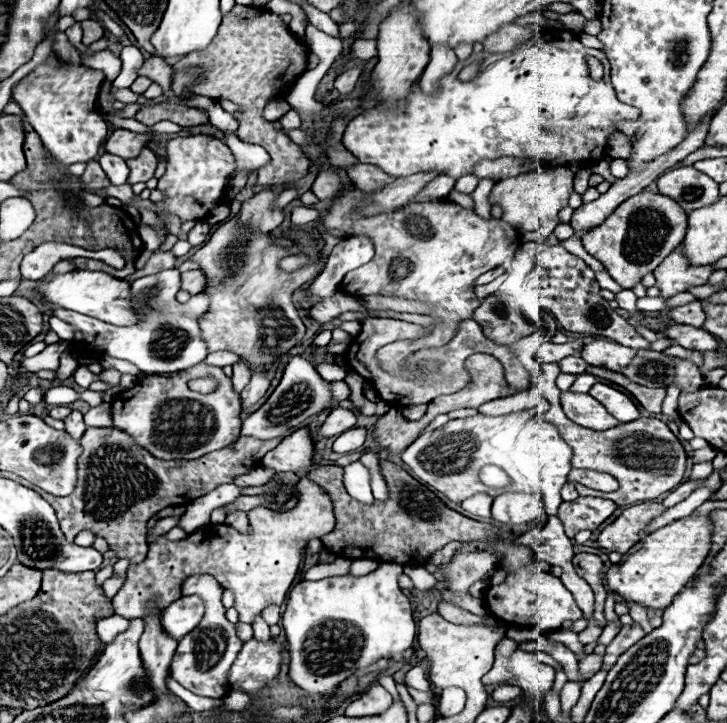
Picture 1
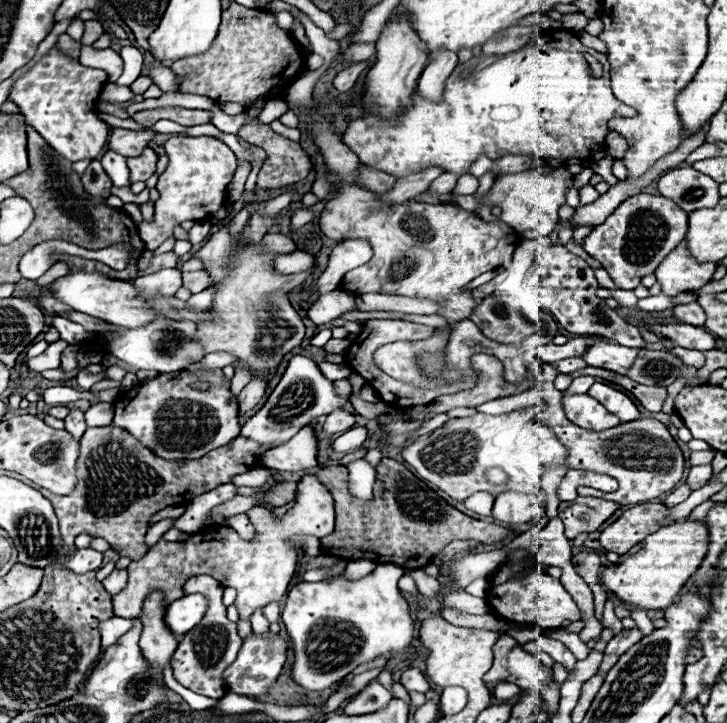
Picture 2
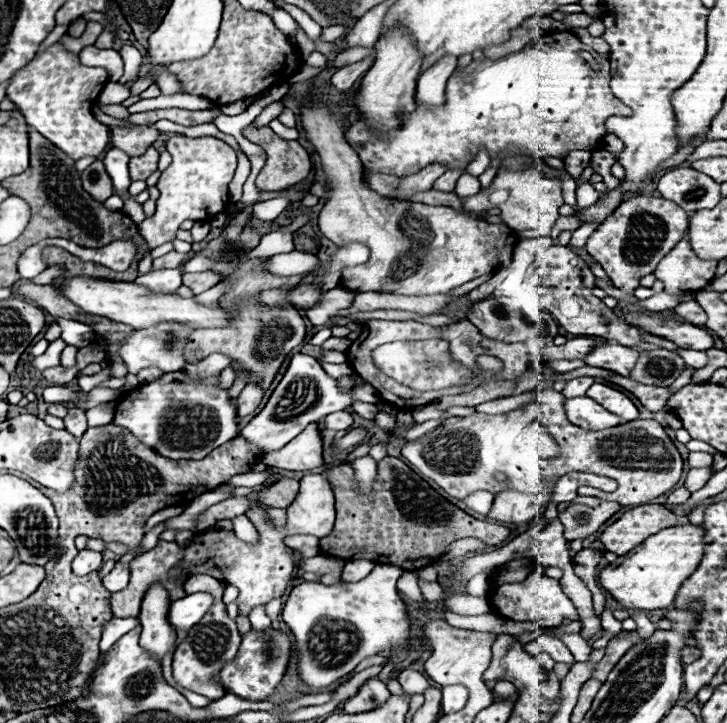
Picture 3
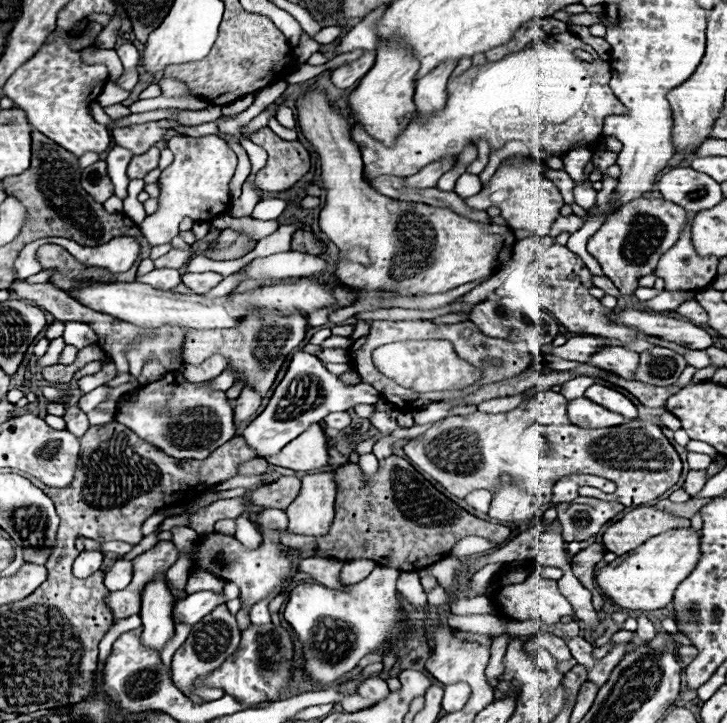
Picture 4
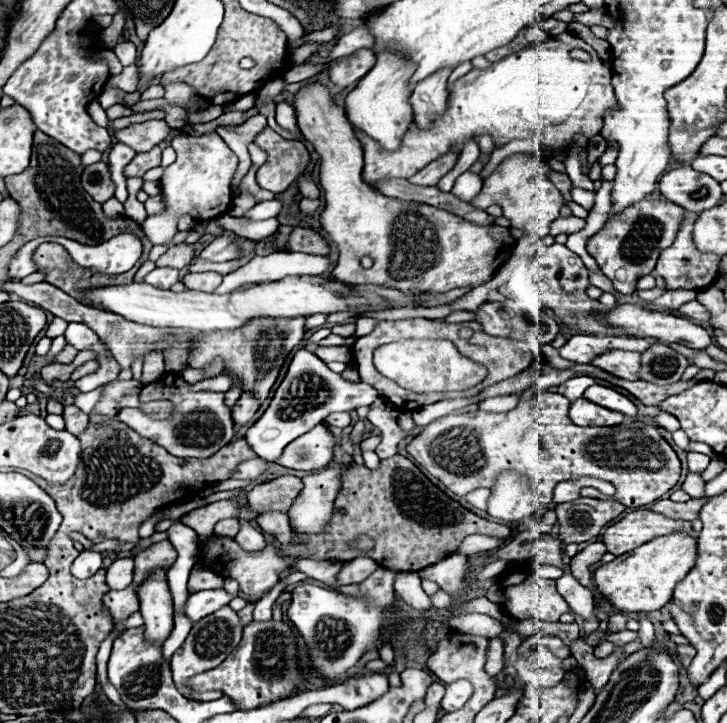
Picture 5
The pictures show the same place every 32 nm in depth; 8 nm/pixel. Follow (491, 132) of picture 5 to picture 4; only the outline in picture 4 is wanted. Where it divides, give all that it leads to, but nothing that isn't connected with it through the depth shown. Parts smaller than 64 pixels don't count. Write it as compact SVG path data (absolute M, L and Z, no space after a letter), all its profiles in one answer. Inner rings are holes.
M562 32L558 34L556 40L542 42L538 46L508 54L498 62L486 62L484 66L472 64L460 76L450 78L448 88L446 88L448 92L446 106L438 112L428 114L424 120L420 112L414 112L408 126L400 132L400 136L396 136L394 146L384 146L382 142L366 134L366 130L360 124L352 126L350 138L360 148L362 162L364 162L364 176L368 180L370 176L382 176L382 174L406 178L406 176L416 174L420 168L432 162L438 162L438 160L446 160L446 158L452 158L456 164L464 148L470 144L478 144L480 140L486 140L492 152L500 150L504 144L512 140L518 140L518 142L530 144L532 150L542 150L548 156L564 156L566 152L576 150L576 148L590 148L596 142L596 138L602 136L606 116L626 114L620 100L616 100L616 96L612 94L608 82L610 82L610 64L602 60L580 38L576 38L570 32ZM576 48L590 52L594 56L594 62L588 64L584 60L578 60L574 56Z

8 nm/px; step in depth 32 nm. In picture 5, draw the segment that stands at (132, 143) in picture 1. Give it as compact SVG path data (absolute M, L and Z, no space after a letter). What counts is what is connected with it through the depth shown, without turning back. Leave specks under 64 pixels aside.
M148 120L142 124L132 124L120 132L114 132L120 144L130 146L134 152L148 152L152 146L162 142L172 128L164 120Z

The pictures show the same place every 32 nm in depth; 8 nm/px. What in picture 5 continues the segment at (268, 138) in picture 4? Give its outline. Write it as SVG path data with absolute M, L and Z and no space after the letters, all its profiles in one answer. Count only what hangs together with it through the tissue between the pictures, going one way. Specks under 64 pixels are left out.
M264 128L256 134L254 144L268 154L266 164L256 172L256 182L264 190L284 192L308 168L306 146L302 142L284 142L272 128Z

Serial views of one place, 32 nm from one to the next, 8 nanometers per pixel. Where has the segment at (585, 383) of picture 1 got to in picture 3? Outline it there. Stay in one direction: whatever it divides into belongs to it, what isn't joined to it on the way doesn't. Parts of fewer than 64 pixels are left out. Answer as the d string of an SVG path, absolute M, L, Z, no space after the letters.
M580 376L580 378L574 378L568 382L568 386L562 390L564 396L580 396L580 394L586 394L586 390L594 384L594 378L592 376Z

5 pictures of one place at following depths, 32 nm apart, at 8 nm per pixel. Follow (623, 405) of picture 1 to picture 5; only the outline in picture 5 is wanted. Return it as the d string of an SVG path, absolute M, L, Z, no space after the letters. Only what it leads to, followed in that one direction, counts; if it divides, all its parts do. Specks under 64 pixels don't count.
M598 384L590 386L590 388L584 392L584 398L586 398L586 400L592 400L594 404L600 404L600 406L604 406L604 408L608 408L608 410L620 412L620 414L624 414L624 416L628 416L628 418L636 416L636 412L638 412L636 406L634 406L634 402L630 402L626 396L618 394L618 392L612 390L612 388L606 388L606 386L598 386Z

